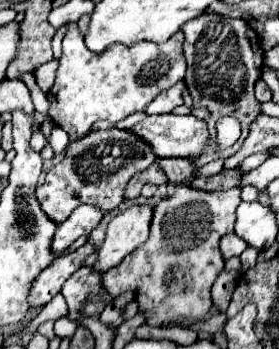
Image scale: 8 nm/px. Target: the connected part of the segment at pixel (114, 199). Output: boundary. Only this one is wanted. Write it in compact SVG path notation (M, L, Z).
M96 129L90 131L84 139L70 143L66 149L66 157L48 171L44 185L36 189L36 197L50 215L52 221L62 223L80 203L100 205L102 211L112 211L124 201L124 189L128 181L138 173L150 167L154 161L154 151L150 143L140 139L136 133L128 129Z

